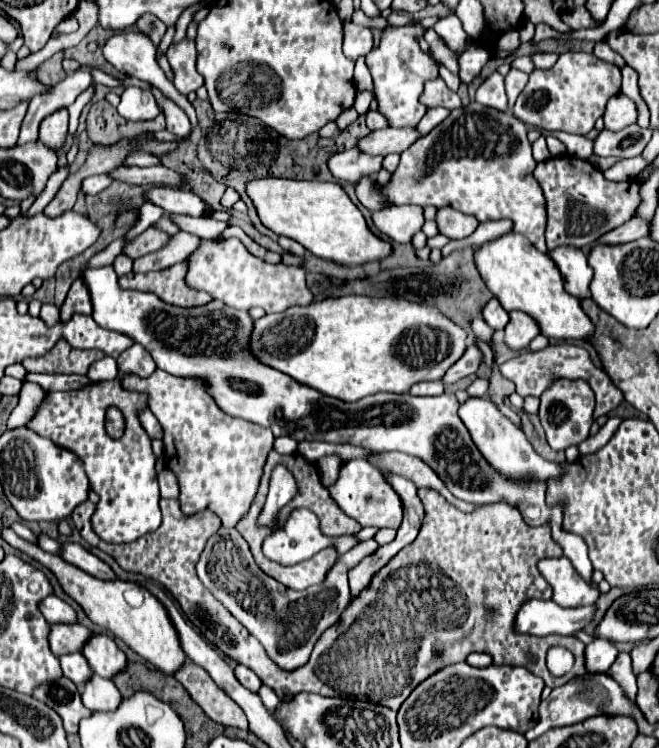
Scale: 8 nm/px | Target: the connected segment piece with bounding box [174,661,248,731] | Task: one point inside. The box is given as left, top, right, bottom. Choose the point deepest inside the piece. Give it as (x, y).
(198, 683)

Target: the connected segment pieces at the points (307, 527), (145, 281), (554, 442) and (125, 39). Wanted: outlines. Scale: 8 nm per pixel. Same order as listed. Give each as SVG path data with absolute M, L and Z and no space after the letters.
M298 509L298 511L292 511L292 515L288 517L288 523L286 523L286 529L276 529L270 533L270 537L264 541L262 545L262 551L264 555L270 559L270 561L276 561L280 565L296 565L300 561L306 561L306 559L312 559L318 551L322 549L336 549L338 555L344 555L346 551L350 551L352 547L356 547L360 541L354 537L354 535L340 535L340 537L326 537L320 533L318 529L318 519L316 515L312 515L312 511L308 509Z
M176 263L174 267L168 267L162 271L152 271L152 273L132 271L120 277L118 283L122 289L138 289L138 291L156 293L162 301L170 305L180 305L180 307L204 305L210 301L208 295L192 291L184 285L184 265L182 263Z
M554 379L548 391L540 395L540 423L546 431L546 439L554 451L566 449L570 445L580 445L592 427L592 417L594 413L594 391L584 379Z
M140 31L112 35L104 45L104 57L124 75L134 75L154 87L170 87L156 61L156 47Z

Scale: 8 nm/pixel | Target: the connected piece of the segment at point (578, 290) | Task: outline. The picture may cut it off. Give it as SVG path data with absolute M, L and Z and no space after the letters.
M558 247L550 251L550 257L564 277L564 289L582 301L590 299L592 267L586 261L586 253L576 247Z

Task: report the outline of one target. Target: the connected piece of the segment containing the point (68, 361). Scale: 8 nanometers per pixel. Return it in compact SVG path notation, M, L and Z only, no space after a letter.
M58 339L58 343L46 351L40 357L30 357L24 359L22 365L26 371L32 373L66 373L66 375L86 375L90 363L94 363L96 359L102 359L104 353L102 351L80 351L68 345L68 341Z

